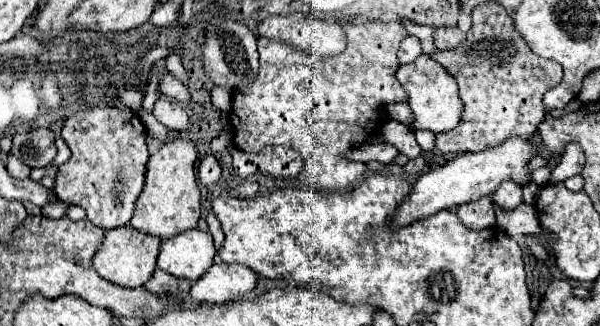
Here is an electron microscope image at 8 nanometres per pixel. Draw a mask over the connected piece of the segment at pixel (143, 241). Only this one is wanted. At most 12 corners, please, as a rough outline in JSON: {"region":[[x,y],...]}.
{"region":[[109,229],[93,267],[121,287],[143,287],[159,237]]}

